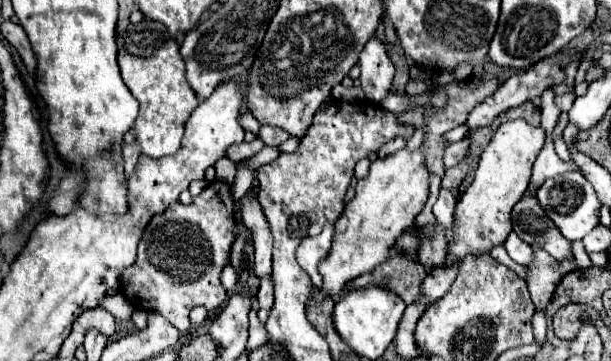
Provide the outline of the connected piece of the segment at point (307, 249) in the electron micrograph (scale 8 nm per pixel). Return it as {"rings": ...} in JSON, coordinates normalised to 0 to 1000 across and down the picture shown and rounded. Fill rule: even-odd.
{"rings":[[[538,615],[529,626],[525,648],[496,659],[496,670],[486,687],[486,726],[509,765],[509,781],[516,798],[529,792],[529,765],[522,759],[519,742],[535,715],[535,704],[542,698],[545,648],[548,648],[548,620]]]}

